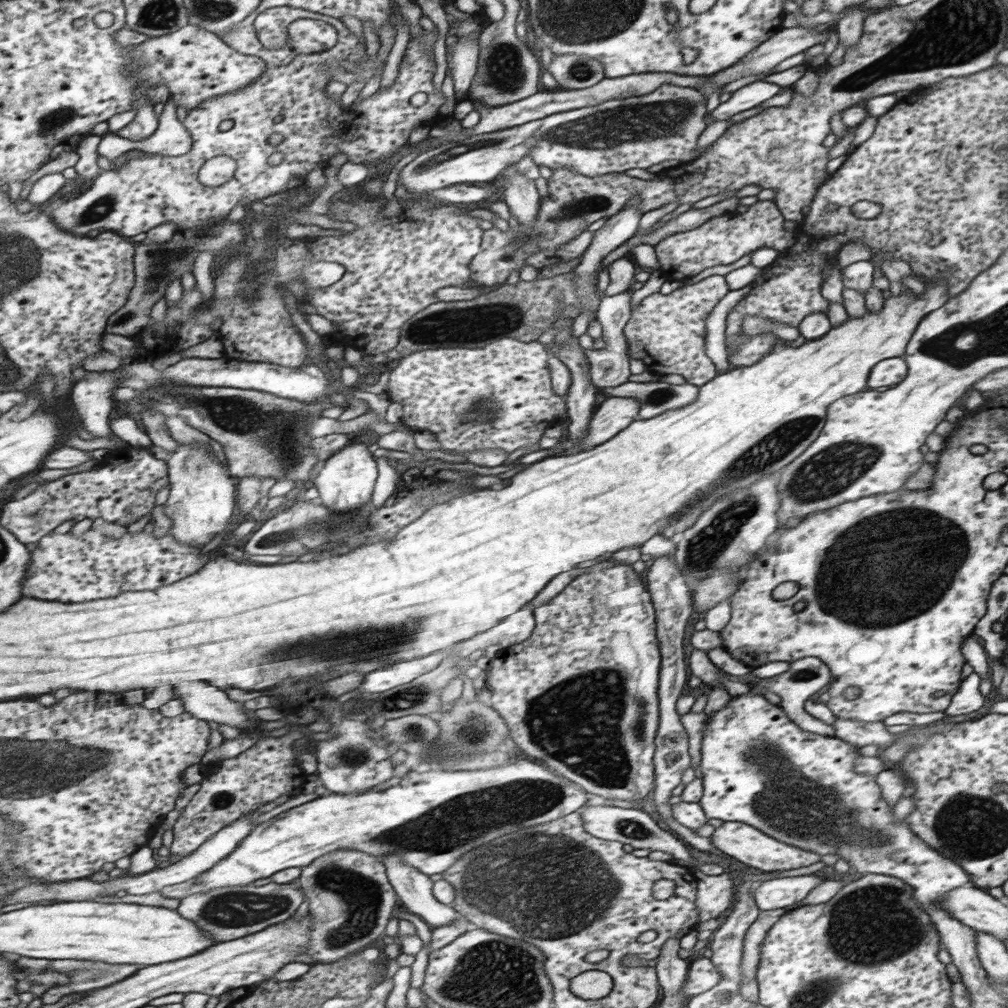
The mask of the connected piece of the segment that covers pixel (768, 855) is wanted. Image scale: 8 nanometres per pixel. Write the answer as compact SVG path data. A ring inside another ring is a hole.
M722 822L720 826L714 828L709 837L715 852L718 854L735 858L735 860L739 860L739 862L751 866L751 868L757 868L762 872L803 868L803 866L809 866L809 864L815 864L815 862L821 860L820 854L784 842L777 842L777 839L769 837L764 831L759 831L756 827L741 822Z

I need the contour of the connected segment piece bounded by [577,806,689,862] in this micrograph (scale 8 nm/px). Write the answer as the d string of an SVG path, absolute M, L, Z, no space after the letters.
M585 806L577 810L581 822L584 823L584 830L595 838L605 839L607 841L617 841L629 844L633 848L648 848L652 850L661 850L671 855L671 858L677 860L687 860L689 854L681 842L677 842L669 832L661 830L647 813L641 812L641 809L617 808L617 806Z

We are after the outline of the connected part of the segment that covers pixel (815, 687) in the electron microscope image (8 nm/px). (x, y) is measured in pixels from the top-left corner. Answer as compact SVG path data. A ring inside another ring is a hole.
M799 658L799 660L793 660L793 662L788 662L789 668L785 669L783 674L779 676L773 676L773 678L759 679L756 683L756 688L763 688L763 693L769 691L771 693L781 694L780 702L781 706L785 706L785 712L787 716L793 714L793 722L797 722L797 726L801 730L809 731L810 733L821 734L821 736L834 736L834 728L832 724L827 724L809 716L807 712L803 712L803 702L813 696L815 692L823 690L825 684L829 685L831 678L829 678L830 672L827 672L827 665L823 664L819 658Z

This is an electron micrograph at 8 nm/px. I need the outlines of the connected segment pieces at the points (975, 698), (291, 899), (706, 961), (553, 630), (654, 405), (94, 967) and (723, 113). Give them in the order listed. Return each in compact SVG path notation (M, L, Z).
M968 671L967 678L961 682L960 688L953 694L952 701L944 710L947 717L976 715L982 712L985 698L978 689L980 678L980 674Z
M271 882L265 886L248 885L216 889L206 894L197 892L184 898L177 910L181 916L193 920L203 931L213 934L217 940L229 942L229 940L250 936L291 919L299 910L299 906L305 902L305 896L295 884L283 885Z
M689 958L687 978L683 981L679 994L688 998L708 991L717 984L719 975L721 974L715 970L709 958Z
M609 556L605 560L597 562L590 568L585 568L583 574L575 576L563 590L559 591L551 600L543 602L541 606L532 609L535 626L531 634L513 647L503 648L496 652L493 659L489 659L486 668L487 688L491 696L493 710L501 716L505 726L509 726L511 740L519 746L519 750L527 756L533 756L545 766L557 774L565 774L571 782L577 782L583 790L589 790L591 794L597 794L607 800L635 800L643 798L653 788L653 736L657 730L657 674L659 674L659 652L657 652L657 640L655 640L655 620L653 620L653 608L649 602L649 594L645 592L641 580L631 564L611 564Z
M663 380L627 381L615 387L601 387L608 397L631 398L638 403L637 418L648 420L667 410L682 408L697 399L697 387L689 383L668 384Z
M55 960L51 963L51 969L67 973L71 977L71 984L63 986L55 986L48 989L42 996L42 1004L55 1004L59 1002L63 996L73 994L74 992L93 991L95 988L106 988L121 982L130 976L133 976L139 965L137 966L117 966L117 964L109 964L109 962L95 962L95 960Z
M753 81L731 93L730 97L709 112L709 123L729 119L730 116L747 110L779 94L781 86L766 81Z

